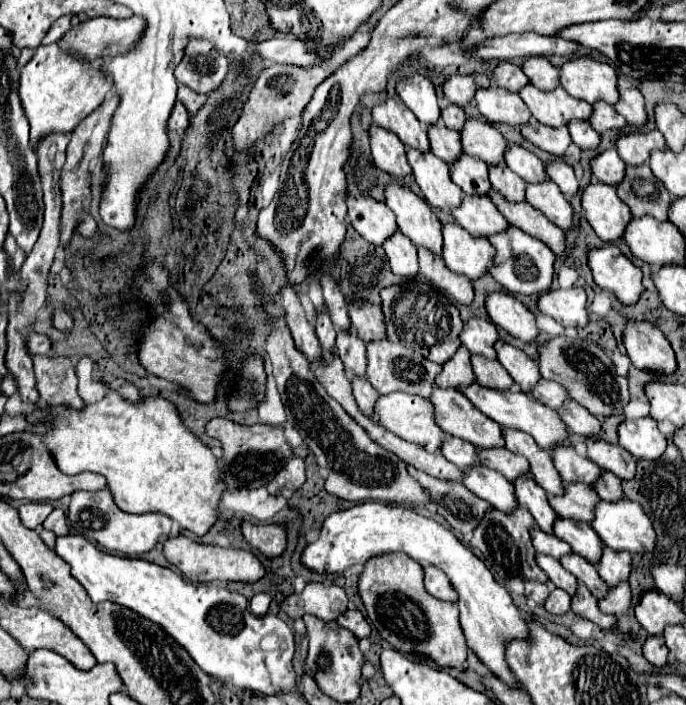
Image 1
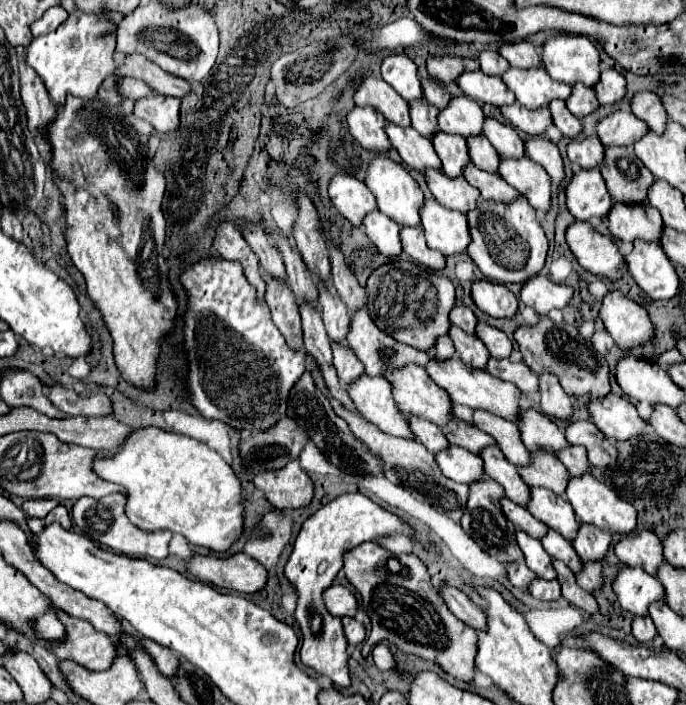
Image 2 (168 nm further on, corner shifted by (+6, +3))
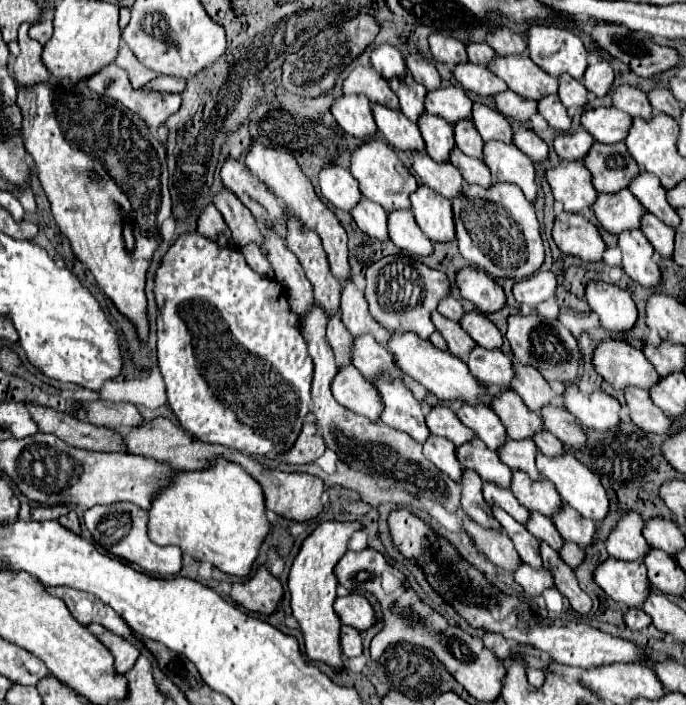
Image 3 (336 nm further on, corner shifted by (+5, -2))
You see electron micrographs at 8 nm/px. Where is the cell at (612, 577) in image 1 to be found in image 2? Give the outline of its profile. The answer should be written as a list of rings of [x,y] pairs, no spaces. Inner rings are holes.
[[[579,523],[579,531],[573,537],[571,545],[583,561],[601,561],[609,549],[611,533],[601,531],[589,523]]]

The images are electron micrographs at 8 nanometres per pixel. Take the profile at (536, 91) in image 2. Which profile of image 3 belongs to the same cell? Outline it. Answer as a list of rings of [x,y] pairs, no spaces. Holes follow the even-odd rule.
[[[528,54],[520,56],[496,56],[488,64],[490,72],[502,78],[512,92],[524,96],[526,100],[540,100],[542,96],[558,92],[558,78],[546,74],[540,66],[536,66]]]

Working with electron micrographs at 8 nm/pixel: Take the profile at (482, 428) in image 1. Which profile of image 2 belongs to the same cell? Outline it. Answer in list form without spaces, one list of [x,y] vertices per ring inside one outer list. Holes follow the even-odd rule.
[[[409,363],[399,369],[387,369],[383,377],[391,383],[393,397],[401,411],[423,417],[439,427],[449,421],[449,397],[425,375],[423,367]]]

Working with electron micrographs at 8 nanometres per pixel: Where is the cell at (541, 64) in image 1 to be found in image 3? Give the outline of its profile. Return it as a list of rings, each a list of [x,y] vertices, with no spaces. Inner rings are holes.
[[[504,28],[490,34],[486,38],[486,42],[494,48],[494,52],[498,56],[518,56],[518,54],[526,52],[526,42],[524,42],[522,34],[510,32],[510,30],[504,30]]]

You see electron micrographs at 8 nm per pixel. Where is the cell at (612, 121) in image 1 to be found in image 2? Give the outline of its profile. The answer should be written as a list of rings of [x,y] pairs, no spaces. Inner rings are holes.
[[[575,83],[571,89],[573,89],[573,91],[571,91],[571,95],[569,95],[569,99],[567,99],[565,103],[567,103],[569,111],[571,111],[575,117],[583,119],[585,115],[593,113],[593,111],[599,107],[597,97],[593,95],[593,89],[591,89],[591,87],[587,87],[587,85],[583,85],[583,83]]]

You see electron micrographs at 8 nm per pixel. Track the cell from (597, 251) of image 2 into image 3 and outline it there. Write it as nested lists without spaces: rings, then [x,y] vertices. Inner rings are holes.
[[[558,214],[552,238],[564,254],[576,256],[584,262],[600,262],[602,254],[606,252],[606,244],[598,228],[592,222],[584,220],[582,214]]]

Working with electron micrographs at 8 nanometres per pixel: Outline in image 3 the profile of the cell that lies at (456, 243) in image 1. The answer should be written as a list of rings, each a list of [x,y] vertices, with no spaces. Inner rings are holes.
[[[420,186],[412,196],[412,212],[416,216],[418,226],[432,242],[454,242],[454,212],[450,208],[450,200],[440,196],[438,192]]]

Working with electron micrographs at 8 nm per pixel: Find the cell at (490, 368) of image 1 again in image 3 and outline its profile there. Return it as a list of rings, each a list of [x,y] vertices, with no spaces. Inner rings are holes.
[[[434,312],[432,314],[432,322],[436,326],[436,330],[444,336],[446,344],[448,344],[448,350],[458,356],[460,360],[466,360],[466,356],[474,350],[476,342],[462,330],[462,326],[458,322],[452,322],[452,320],[446,320],[442,314]]]

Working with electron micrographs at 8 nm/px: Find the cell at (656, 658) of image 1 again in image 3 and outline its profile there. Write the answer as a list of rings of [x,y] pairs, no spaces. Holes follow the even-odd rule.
[[[638,608],[628,610],[628,612],[624,614],[624,620],[626,620],[626,626],[628,626],[630,630],[644,630],[644,628],[648,628],[648,626],[652,624],[650,616],[646,616],[646,612],[642,612],[642,610],[638,610]]]

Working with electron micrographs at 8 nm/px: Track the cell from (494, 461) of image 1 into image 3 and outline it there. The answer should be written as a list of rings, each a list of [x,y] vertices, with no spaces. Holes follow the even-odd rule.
[[[434,406],[426,416],[426,424],[434,436],[444,436],[456,446],[476,438],[472,428],[466,428],[462,422],[458,422],[458,416],[448,406]]]

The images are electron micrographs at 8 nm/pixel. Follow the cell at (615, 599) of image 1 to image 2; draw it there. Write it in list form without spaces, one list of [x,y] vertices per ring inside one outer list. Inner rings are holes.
[[[581,561],[583,567],[579,573],[575,573],[575,579],[581,587],[585,587],[587,591],[595,591],[599,589],[601,585],[601,563],[593,561],[593,563],[587,563],[587,561]]]

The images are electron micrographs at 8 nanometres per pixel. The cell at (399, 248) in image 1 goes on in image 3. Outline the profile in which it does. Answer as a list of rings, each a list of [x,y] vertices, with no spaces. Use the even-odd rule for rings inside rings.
[[[360,200],[358,206],[350,212],[358,228],[376,240],[388,240],[388,214],[380,204],[374,204],[370,200]]]

